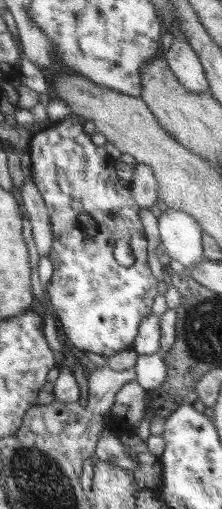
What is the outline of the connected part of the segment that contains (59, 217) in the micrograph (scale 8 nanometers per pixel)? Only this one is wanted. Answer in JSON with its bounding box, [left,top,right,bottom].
[27,115,157,358]

